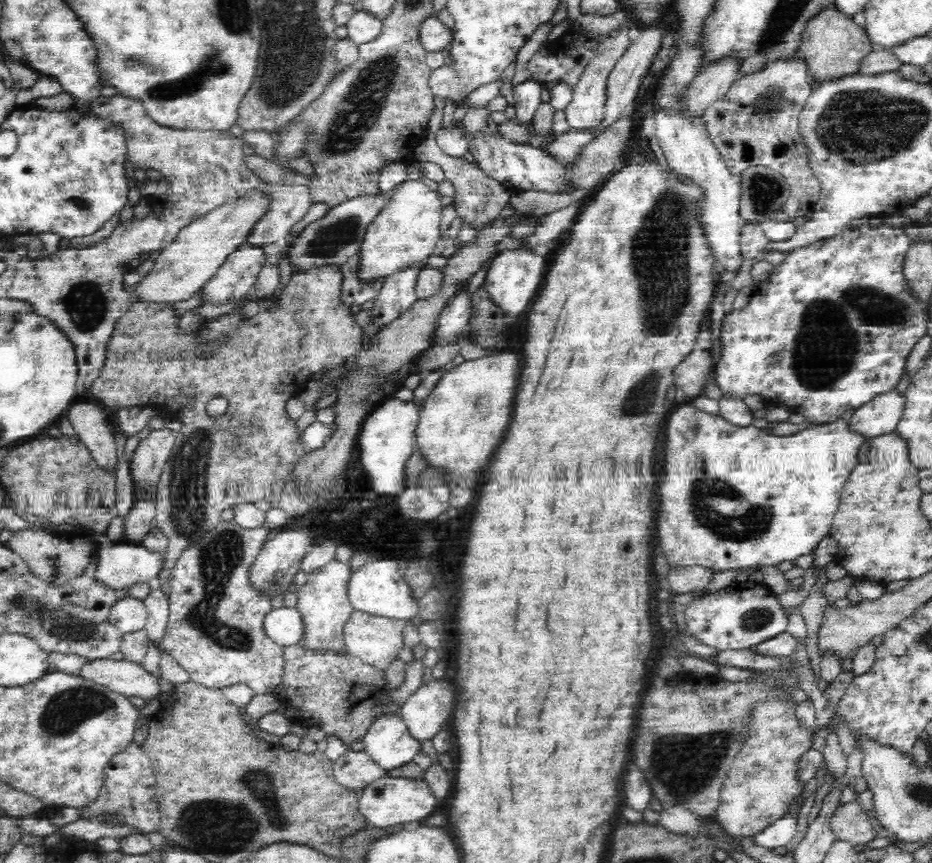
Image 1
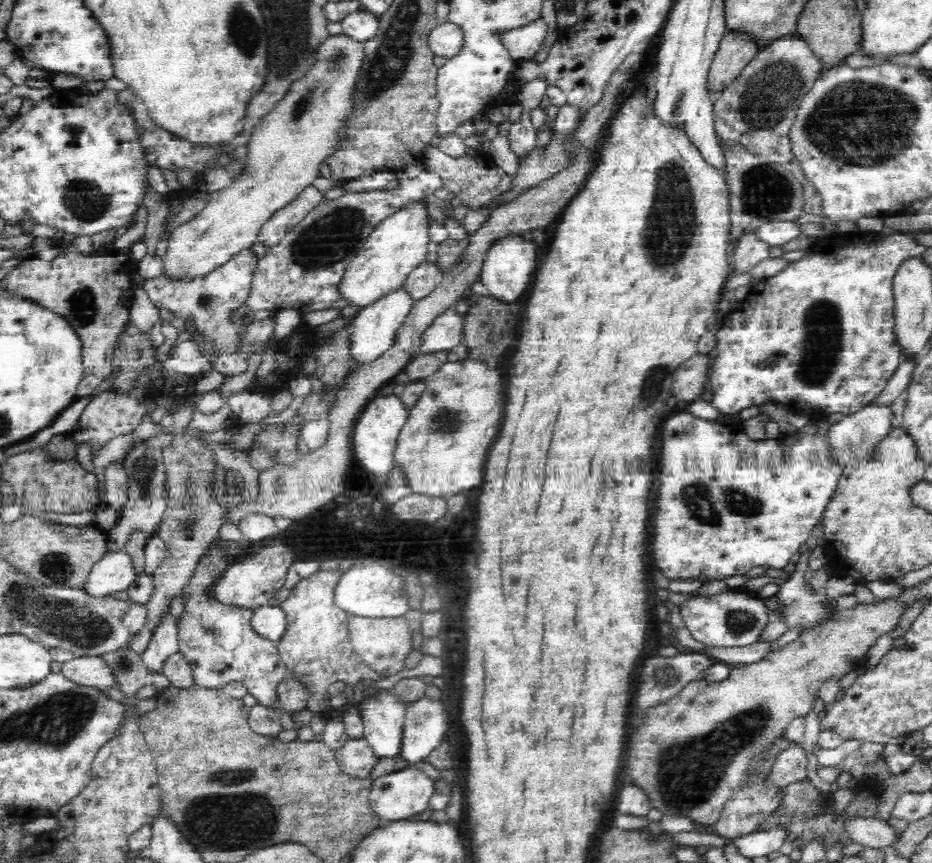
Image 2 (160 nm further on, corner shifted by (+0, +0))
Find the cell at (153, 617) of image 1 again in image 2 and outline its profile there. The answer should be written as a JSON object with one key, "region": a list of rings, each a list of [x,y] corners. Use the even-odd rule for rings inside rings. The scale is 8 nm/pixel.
{"region":[[[170,611],[159,614],[150,642],[141,654],[149,672],[162,672],[167,656],[177,652],[178,627]]]}

